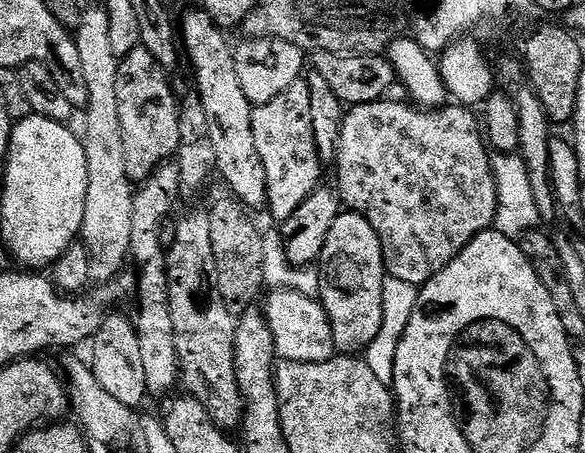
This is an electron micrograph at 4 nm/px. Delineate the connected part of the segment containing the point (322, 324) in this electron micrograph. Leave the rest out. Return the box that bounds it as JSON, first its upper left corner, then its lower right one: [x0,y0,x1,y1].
[263,289,335,363]

